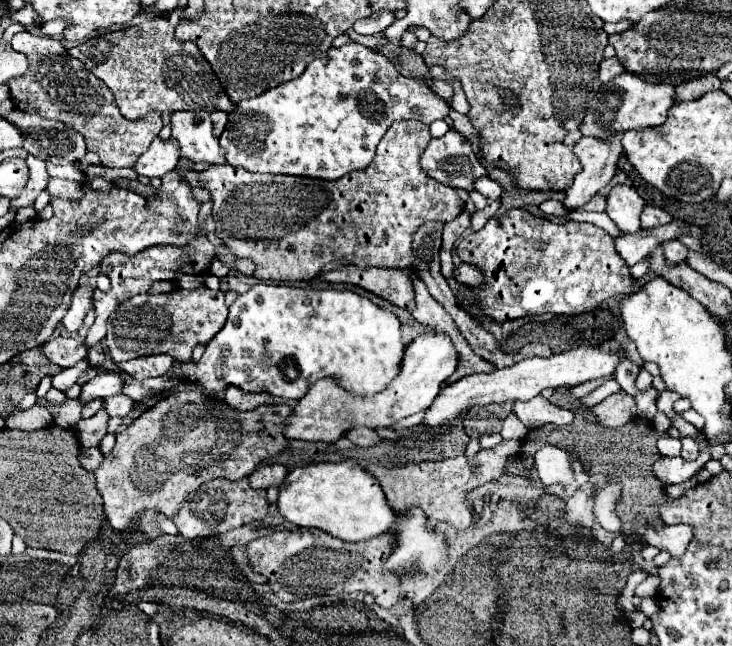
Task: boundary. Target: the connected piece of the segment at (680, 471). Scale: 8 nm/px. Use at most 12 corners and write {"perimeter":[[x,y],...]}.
{"perimeter":[[708,450],[696,460],[662,456],[654,474],[668,484],[692,478],[708,460]]}

